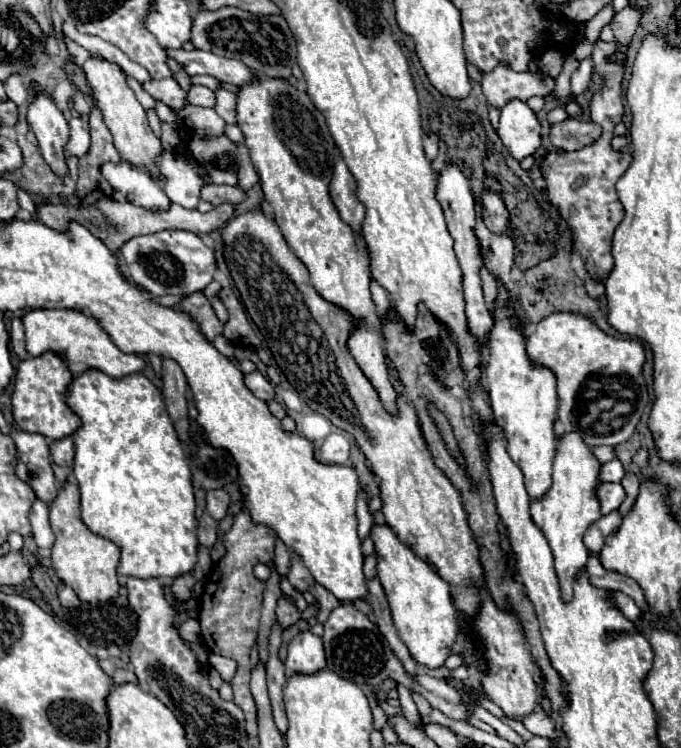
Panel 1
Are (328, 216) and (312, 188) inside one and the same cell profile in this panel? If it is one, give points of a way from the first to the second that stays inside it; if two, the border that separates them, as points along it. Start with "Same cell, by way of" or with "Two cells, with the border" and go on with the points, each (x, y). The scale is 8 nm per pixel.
Same cell, by way of (324, 211), (320, 205)

